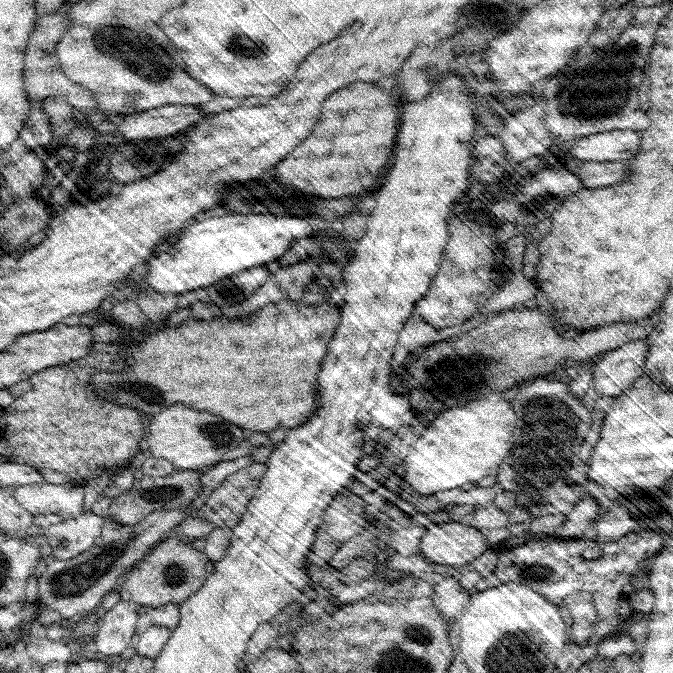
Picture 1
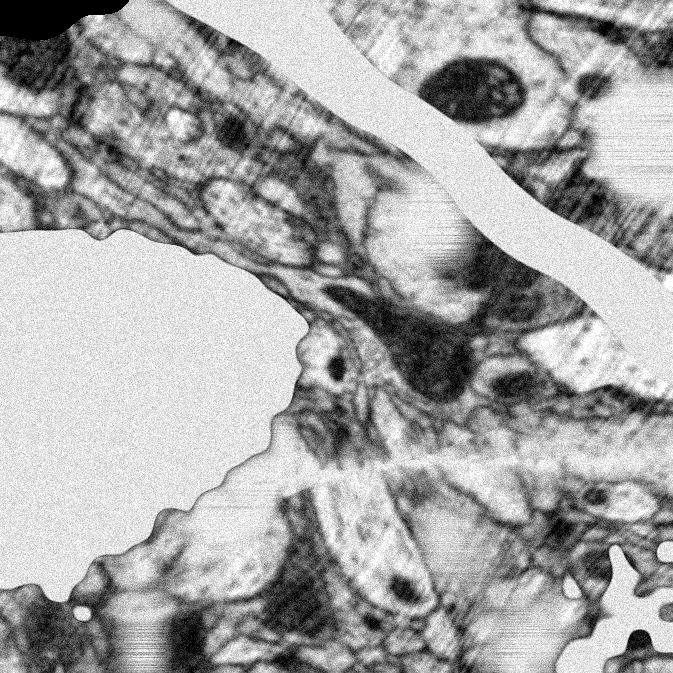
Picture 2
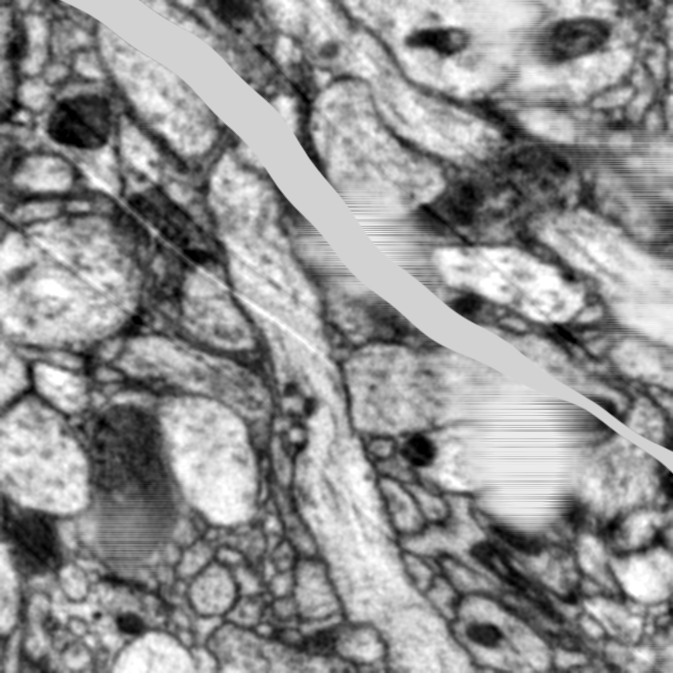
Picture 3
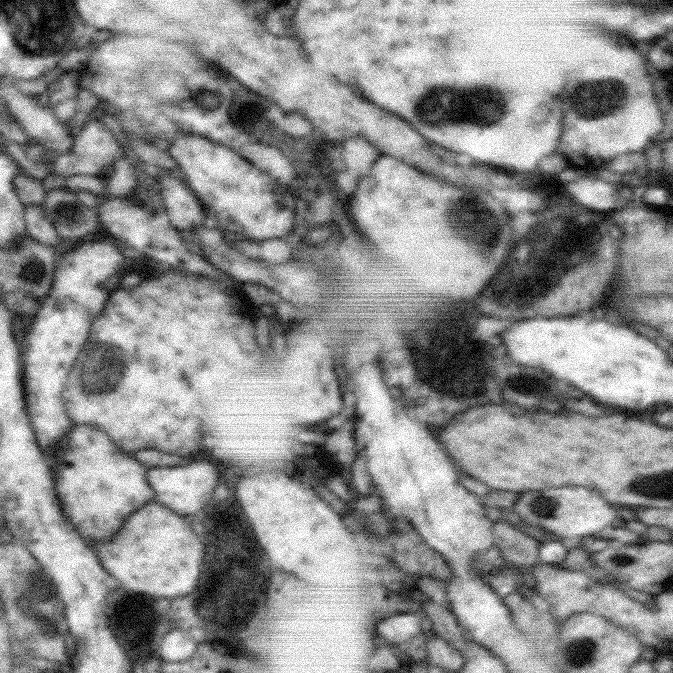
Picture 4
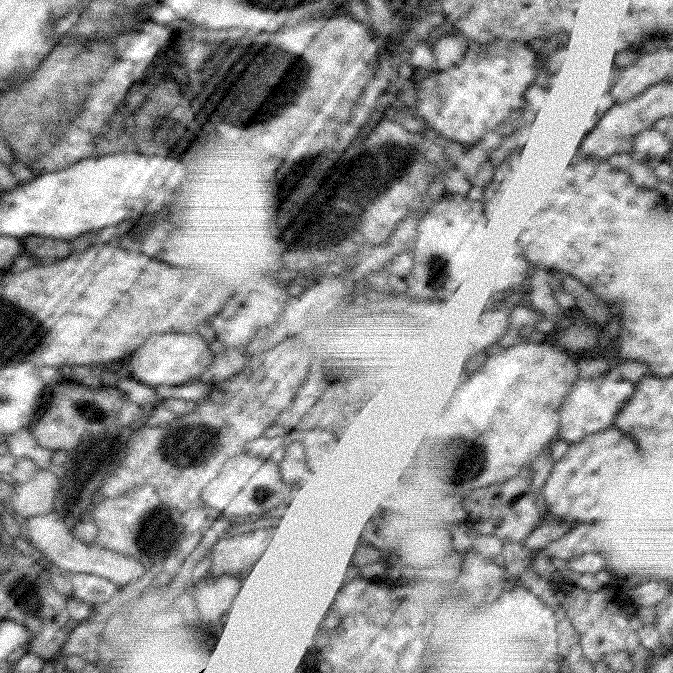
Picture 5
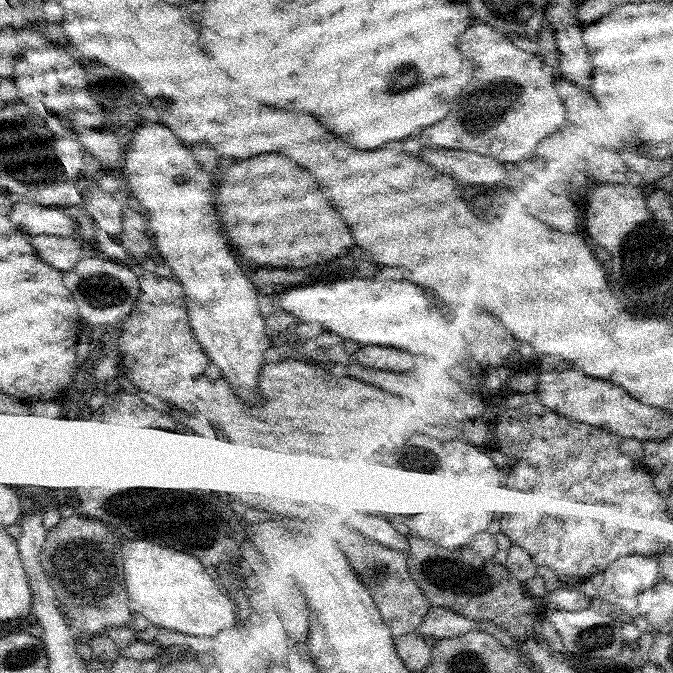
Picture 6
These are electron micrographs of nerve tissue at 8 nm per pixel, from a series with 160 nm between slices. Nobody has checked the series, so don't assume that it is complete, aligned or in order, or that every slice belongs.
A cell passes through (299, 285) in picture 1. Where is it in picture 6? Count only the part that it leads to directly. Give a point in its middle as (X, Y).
(392, 383)

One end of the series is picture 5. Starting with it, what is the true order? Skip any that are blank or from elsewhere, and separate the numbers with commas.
5, 2, 4, 3, 1, 6

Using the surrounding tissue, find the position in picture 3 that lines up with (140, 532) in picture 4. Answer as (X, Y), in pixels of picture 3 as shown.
(30, 440)

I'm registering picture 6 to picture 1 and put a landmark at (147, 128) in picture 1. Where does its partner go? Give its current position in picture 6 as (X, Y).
(482, 173)

